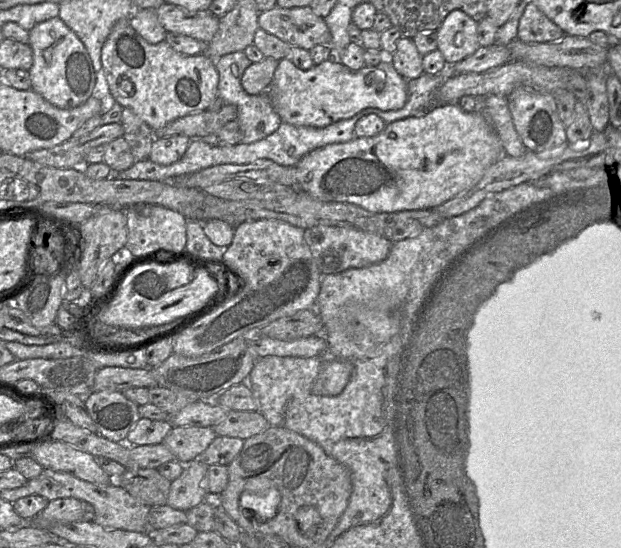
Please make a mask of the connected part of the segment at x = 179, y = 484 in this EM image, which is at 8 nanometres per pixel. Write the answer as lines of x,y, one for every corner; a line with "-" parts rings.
195,460
184,465
181,475
171,482
167,505
185,512
207,500
207,469
208,465

